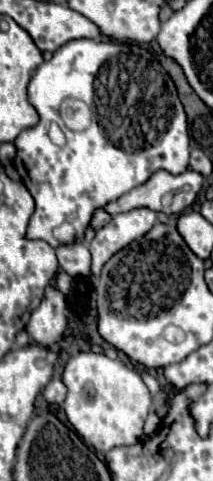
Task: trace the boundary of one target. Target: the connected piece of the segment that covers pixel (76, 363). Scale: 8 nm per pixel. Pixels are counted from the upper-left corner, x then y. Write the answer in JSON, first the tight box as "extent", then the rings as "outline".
{"extent":[62,351,152,453],"outline":[[[80,351],[66,363],[62,381],[68,387],[64,401],[66,417],[87,447],[106,453],[112,447],[140,441],[152,399],[136,371],[104,353]]]}

